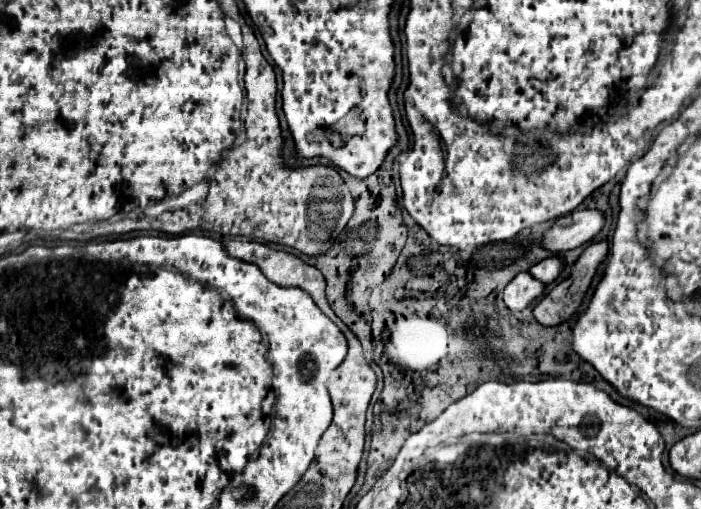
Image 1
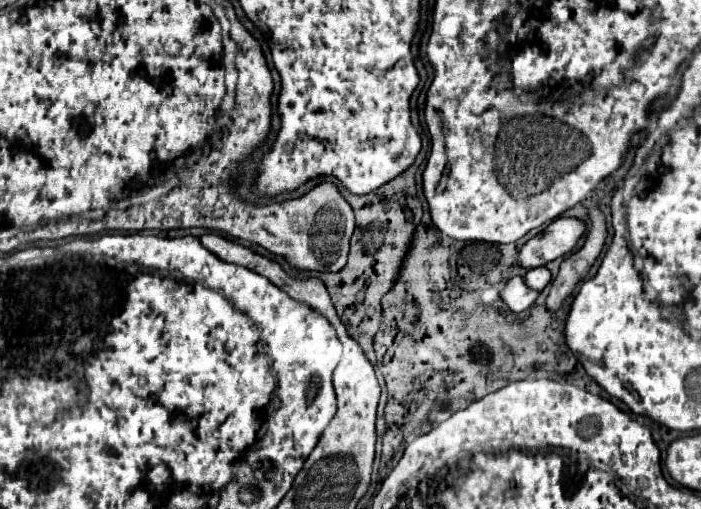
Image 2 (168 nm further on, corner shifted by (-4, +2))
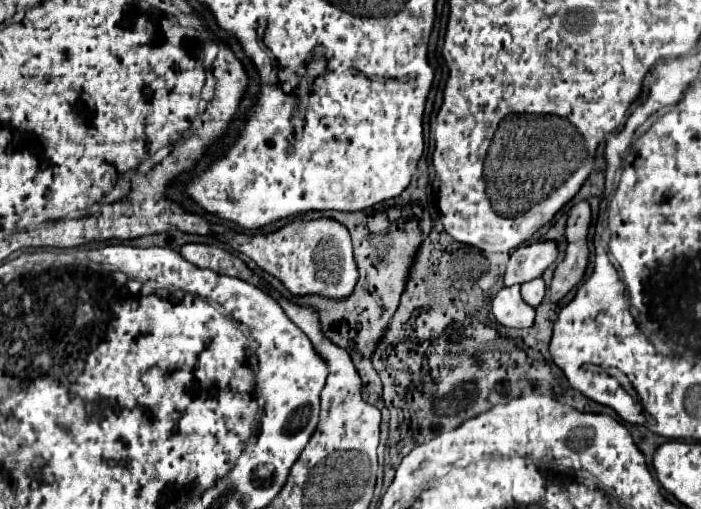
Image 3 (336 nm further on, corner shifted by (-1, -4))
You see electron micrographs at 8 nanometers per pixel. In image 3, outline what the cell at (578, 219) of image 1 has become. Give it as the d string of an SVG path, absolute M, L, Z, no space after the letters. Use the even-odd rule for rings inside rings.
M529 241L517 247L507 263L505 285L527 283L543 275L543 271L555 263L559 247L555 241Z

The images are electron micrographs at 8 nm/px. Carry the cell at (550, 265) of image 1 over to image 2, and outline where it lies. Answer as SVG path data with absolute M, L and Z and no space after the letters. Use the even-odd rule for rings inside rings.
M536 267L536 269L532 269L532 271L526 273L524 281L526 281L526 285L528 285L530 289L542 291L542 289L550 283L550 271L548 271L546 267Z

